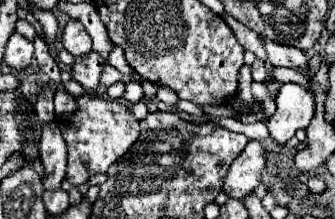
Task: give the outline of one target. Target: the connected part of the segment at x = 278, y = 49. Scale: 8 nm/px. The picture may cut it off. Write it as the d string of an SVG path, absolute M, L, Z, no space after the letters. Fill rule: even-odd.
M264 42L264 48L268 52L268 60L272 62L272 66L292 68L292 70L296 70L300 74L308 72L308 60L306 60L302 50L282 46L282 44L276 44L276 42Z

